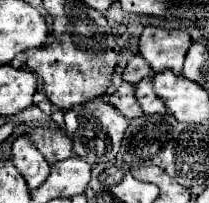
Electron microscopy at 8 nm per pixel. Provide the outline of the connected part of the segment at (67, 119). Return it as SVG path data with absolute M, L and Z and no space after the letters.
M68 110L64 114L65 132L70 139L79 126L78 114L73 110Z

